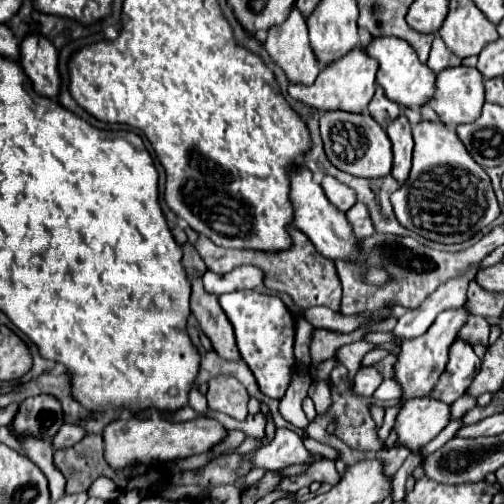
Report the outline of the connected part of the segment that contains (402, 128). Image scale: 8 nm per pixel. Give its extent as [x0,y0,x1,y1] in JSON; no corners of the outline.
[387,113,413,183]

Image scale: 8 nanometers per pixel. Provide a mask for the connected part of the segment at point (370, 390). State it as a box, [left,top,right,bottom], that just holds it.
[355,369,383,397]

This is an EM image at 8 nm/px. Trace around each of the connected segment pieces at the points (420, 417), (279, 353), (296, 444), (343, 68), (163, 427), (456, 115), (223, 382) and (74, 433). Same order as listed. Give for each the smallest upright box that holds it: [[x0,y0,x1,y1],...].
[[395,395,451,451],[219,291,297,399],[253,429,315,471],[289,49,377,113],[103,417,227,469],[429,67,485,125],[207,375,249,421],[53,423,85,449]]

